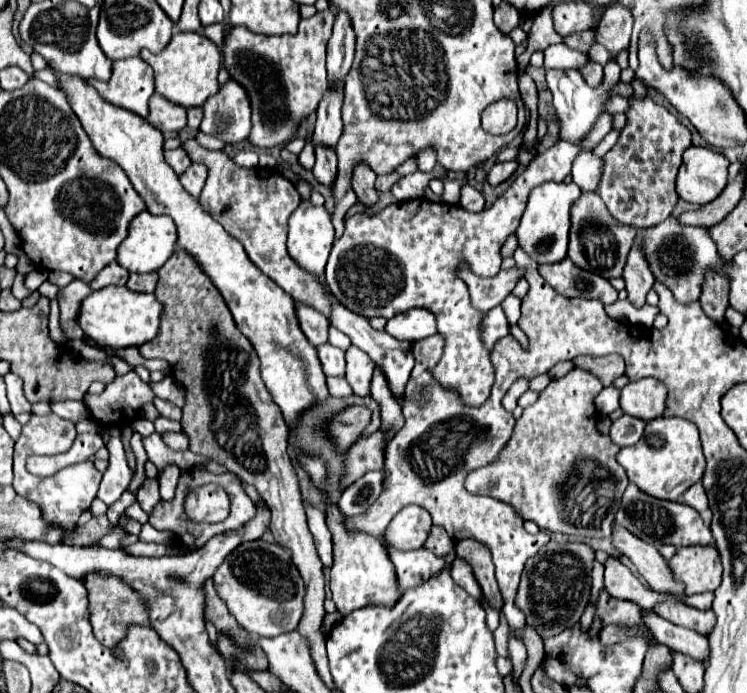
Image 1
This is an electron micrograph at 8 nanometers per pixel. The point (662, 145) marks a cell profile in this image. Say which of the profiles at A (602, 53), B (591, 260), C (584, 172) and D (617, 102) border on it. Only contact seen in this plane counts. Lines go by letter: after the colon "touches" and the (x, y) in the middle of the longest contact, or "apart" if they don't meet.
A: apart
B: touches (612, 214)
C: touches (601, 174)
D: touches (629, 105)

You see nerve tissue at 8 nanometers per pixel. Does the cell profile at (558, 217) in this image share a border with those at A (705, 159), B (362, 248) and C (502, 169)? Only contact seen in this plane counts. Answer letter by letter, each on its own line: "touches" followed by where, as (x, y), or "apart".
A: apart
B: touches (528, 198)
C: apart

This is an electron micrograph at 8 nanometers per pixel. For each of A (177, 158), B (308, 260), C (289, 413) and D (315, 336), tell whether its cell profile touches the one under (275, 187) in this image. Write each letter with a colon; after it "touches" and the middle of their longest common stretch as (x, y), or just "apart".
A: touches (187, 153)
B: touches (294, 258)
C: touches (245, 252)
D: touches (314, 309)

